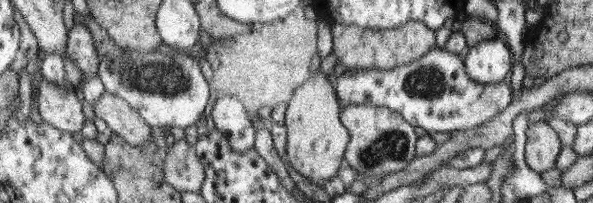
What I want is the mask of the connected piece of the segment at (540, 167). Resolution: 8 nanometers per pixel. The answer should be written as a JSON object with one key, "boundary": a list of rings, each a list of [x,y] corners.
{"boundary":[[[546,121],[530,123],[526,131],[525,160],[531,170],[541,174],[555,166],[562,142]]]}

